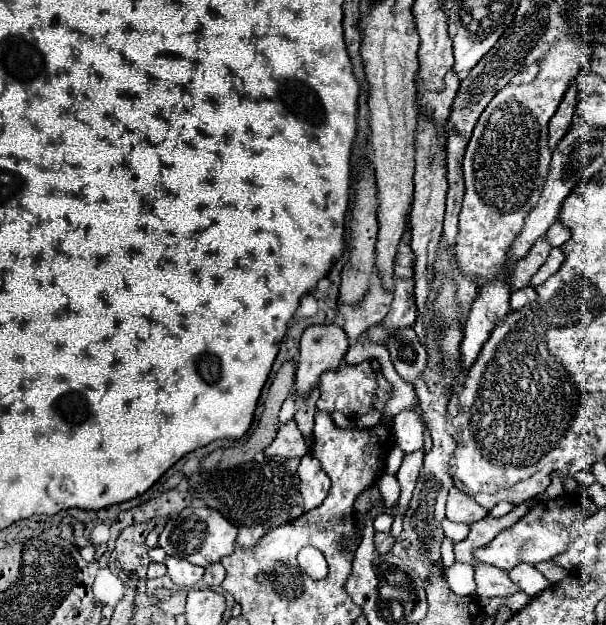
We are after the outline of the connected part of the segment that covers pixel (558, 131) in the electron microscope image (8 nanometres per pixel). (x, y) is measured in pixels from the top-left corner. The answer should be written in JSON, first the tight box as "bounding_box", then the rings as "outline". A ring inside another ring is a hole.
{"bounding_box":[549,83,577,151],"outline":[[[571,83],[561,105],[559,105],[559,109],[557,109],[557,113],[549,121],[549,149],[551,151],[569,131],[571,121],[573,121],[573,113],[575,113],[575,105],[577,105],[577,85]]]}

